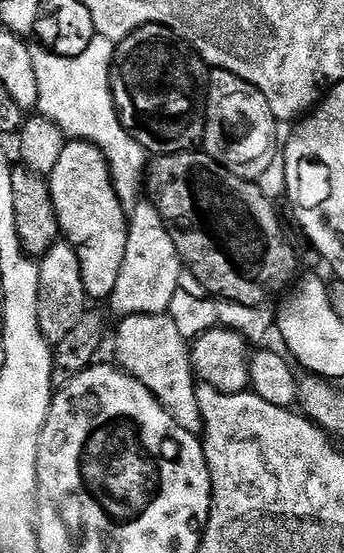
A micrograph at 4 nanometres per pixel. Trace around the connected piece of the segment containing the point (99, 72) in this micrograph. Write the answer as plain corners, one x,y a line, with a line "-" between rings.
100,34
93,37
90,46
80,56
58,56
38,45
32,49
37,79
37,110
52,120
67,138
90,140
103,151
107,159
115,191
126,207
135,207
144,199
144,180
150,163
146,149
124,127
113,98
111,76
116,45

